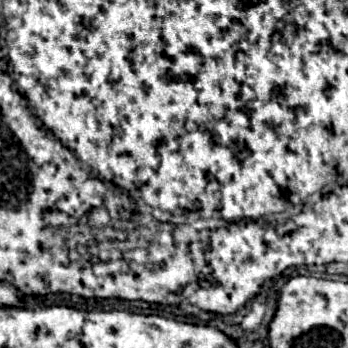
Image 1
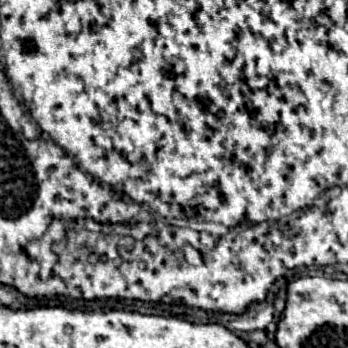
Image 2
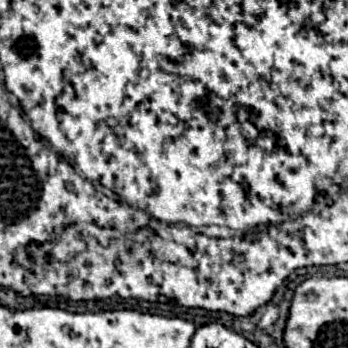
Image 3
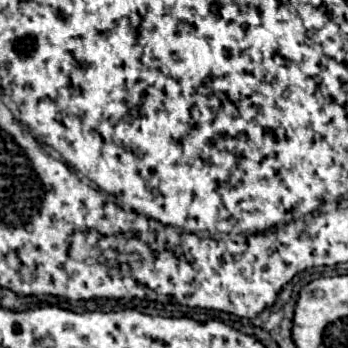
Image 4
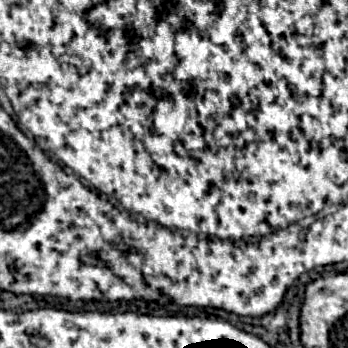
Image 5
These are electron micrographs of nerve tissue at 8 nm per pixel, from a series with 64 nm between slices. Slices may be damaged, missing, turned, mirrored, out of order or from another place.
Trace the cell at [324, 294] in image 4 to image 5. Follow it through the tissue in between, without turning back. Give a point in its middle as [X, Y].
[345, 320]

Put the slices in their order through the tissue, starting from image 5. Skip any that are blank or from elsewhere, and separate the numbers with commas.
5, 4, 3, 2, 1

